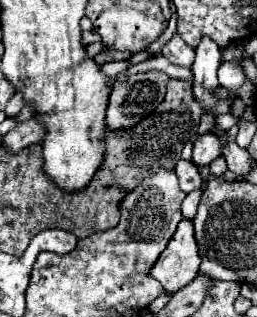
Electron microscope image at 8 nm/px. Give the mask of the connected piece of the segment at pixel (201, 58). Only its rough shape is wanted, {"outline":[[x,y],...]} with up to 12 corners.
{"outline":[[210,37],[196,47],[194,97],[212,111],[220,49]]}

